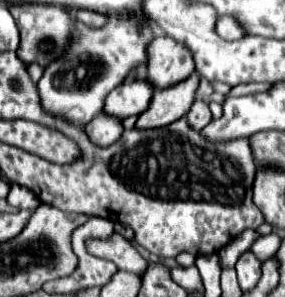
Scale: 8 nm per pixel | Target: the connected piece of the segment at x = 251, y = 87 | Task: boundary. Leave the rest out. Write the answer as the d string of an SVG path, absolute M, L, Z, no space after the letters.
M245 83L245 85L237 85L233 87L227 97L239 97L239 95L247 95L247 93L259 93L269 89L269 83Z

